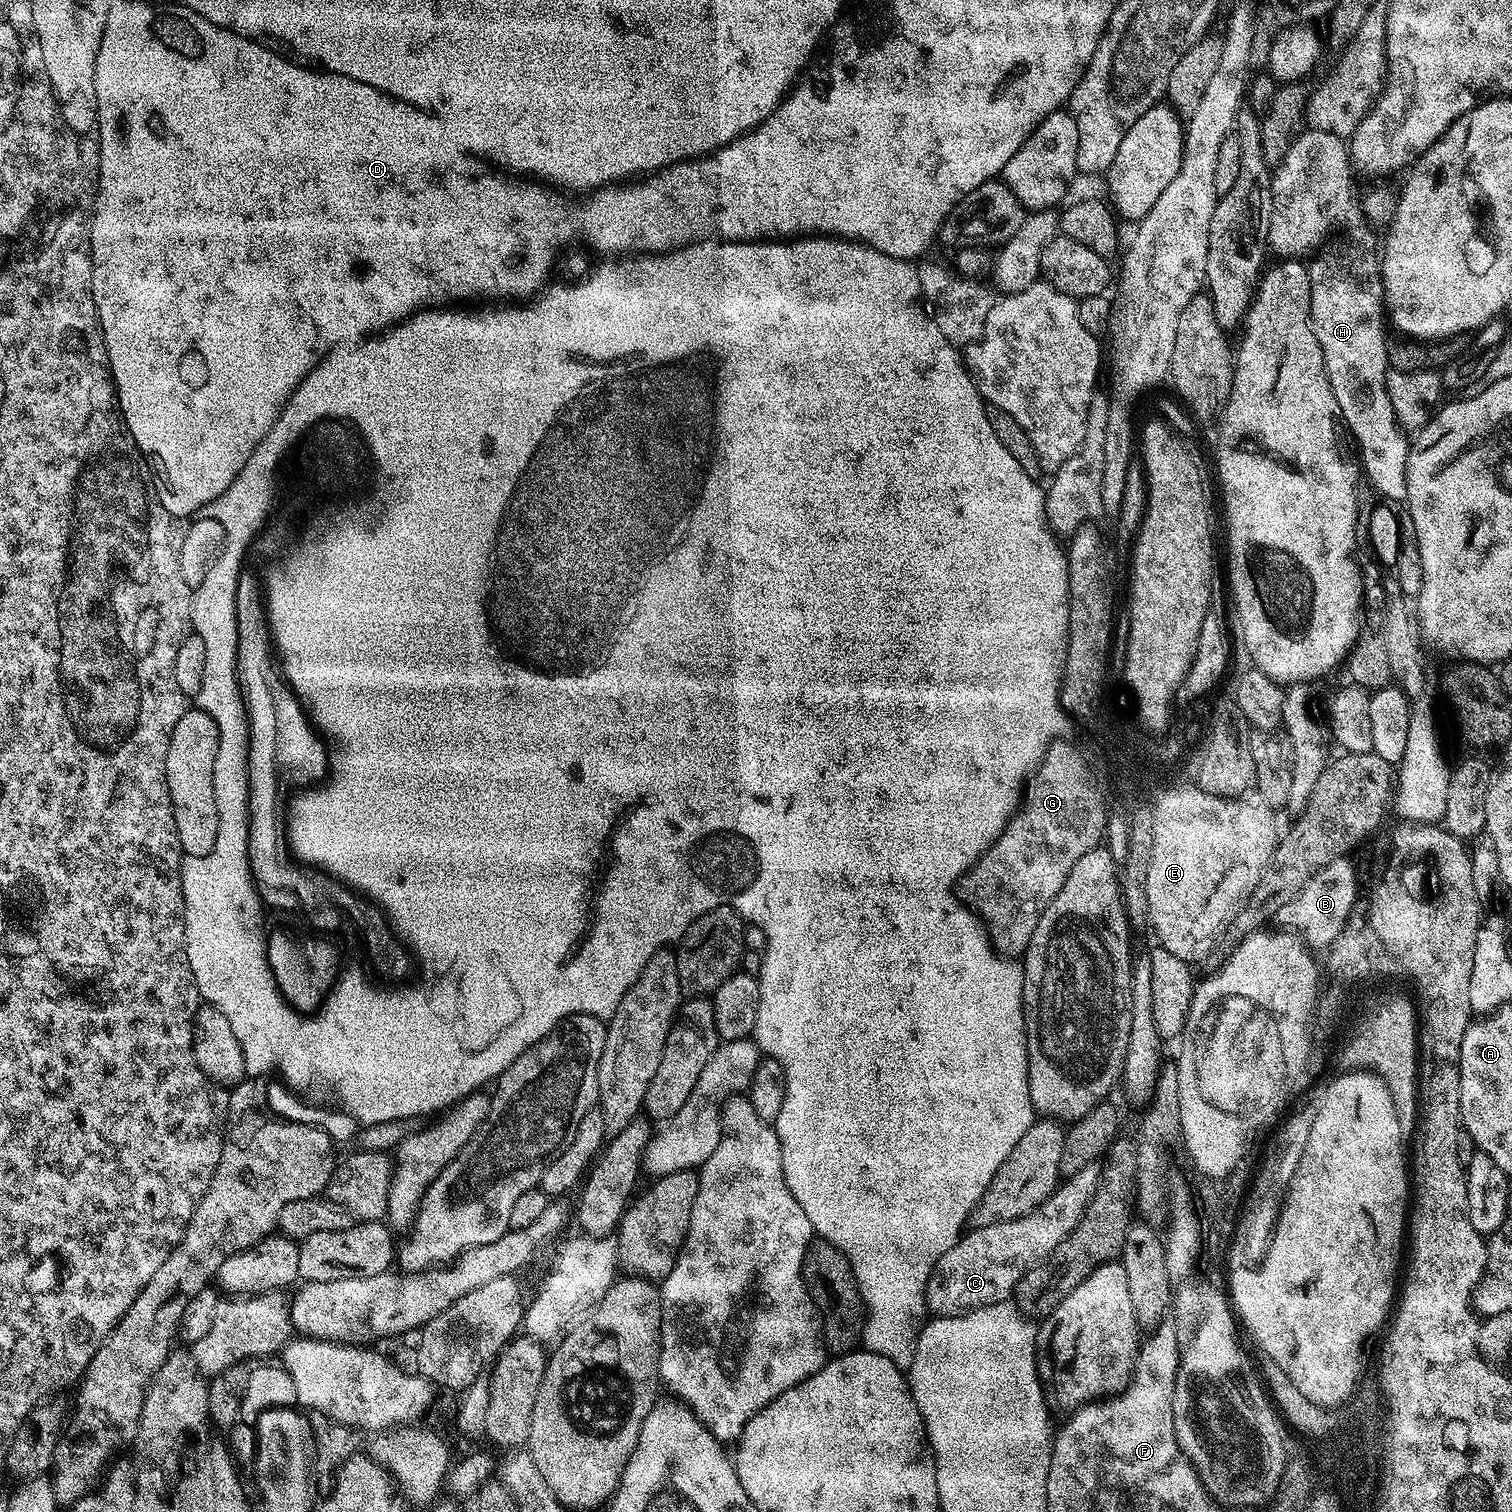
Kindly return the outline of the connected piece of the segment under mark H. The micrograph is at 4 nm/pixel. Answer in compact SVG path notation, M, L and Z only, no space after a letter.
M1368 226L1347 229L1343 233L1345 236L1337 235L1316 257L1321 256L1308 264L1310 318L1312 329L1318 338L1318 346L1322 346L1326 374L1330 378L1334 398L1340 407L1341 421L1345 424L1347 431L1349 428L1360 448L1363 475L1365 472L1369 482L1385 501L1400 504L1406 500L1405 472L1411 445L1409 437L1406 438L1405 429L1397 421L1396 411L1390 402L1390 394L1386 394L1386 378L1390 369L1388 366L1389 337L1384 336L1384 324L1386 328L1384 278L1380 275L1381 257L1378 255L1378 236L1376 240L1371 230L1373 231Z

